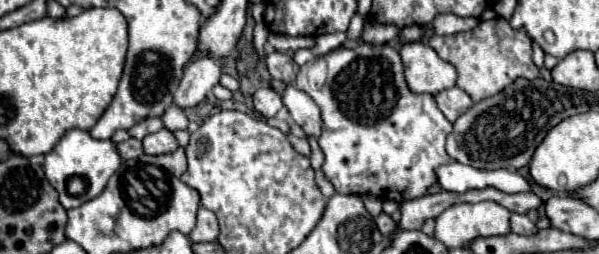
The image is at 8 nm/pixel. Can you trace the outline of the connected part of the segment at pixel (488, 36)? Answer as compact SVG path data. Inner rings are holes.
M498 18L492 22L480 22L474 30L470 32L458 32L452 36L432 36L428 40L428 46L436 50L436 54L450 62L456 70L458 70L458 86L462 90L466 90L466 94L470 94L470 98L474 102L480 102L482 98L494 96L498 92L502 92L506 86L510 86L516 78L528 78L528 80L536 80L538 78L538 68L532 62L532 38L524 32L524 30L514 30L508 20Z

